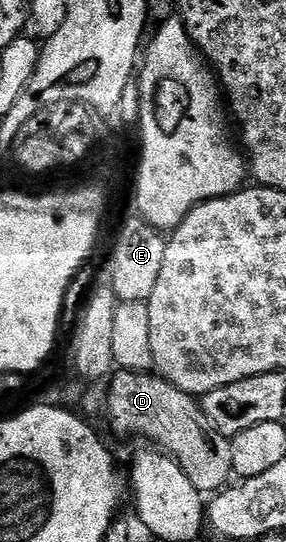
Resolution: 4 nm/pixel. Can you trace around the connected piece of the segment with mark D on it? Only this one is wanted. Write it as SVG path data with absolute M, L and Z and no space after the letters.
M118 371L109 378L108 385L110 387L105 390L104 416L120 436L135 433L138 437L147 437L150 440L147 442L169 453L180 463L192 487L196 487L196 491L203 495L213 495L231 484L234 473L231 438L212 427L204 415L199 398L180 391L153 372Z

